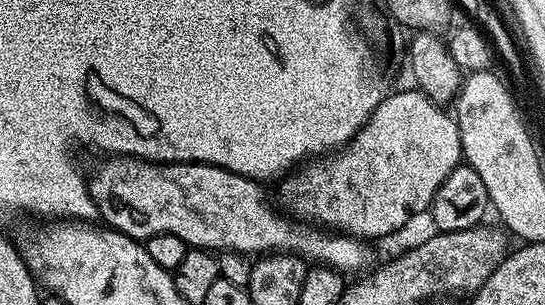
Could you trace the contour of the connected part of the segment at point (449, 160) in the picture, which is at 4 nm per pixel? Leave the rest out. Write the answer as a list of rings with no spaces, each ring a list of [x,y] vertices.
[[[411,88],[411,90],[398,90],[395,94],[394,91],[387,93],[382,103],[370,114],[369,120],[362,125],[360,132],[345,148],[307,161],[301,168],[295,169],[289,176],[281,179],[280,185],[282,185],[283,202],[281,205],[285,207],[295,219],[301,220],[307,224],[313,224],[319,228],[325,228],[330,232],[349,234],[351,238],[357,238],[359,240],[386,238],[389,234],[396,233],[401,226],[408,225],[417,214],[425,215],[427,211],[429,211],[432,200],[440,188],[440,184],[444,184],[444,180],[448,180],[448,176],[451,172],[463,161],[458,123],[451,115],[449,118],[442,110],[445,109],[443,109],[439,103],[433,102],[428,95],[423,94],[422,91],[417,88]]]

